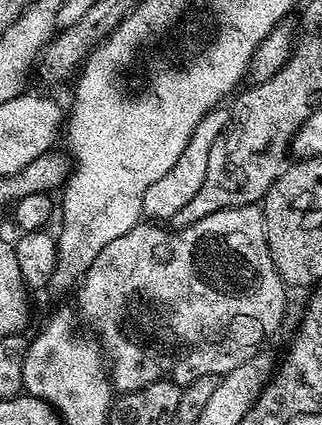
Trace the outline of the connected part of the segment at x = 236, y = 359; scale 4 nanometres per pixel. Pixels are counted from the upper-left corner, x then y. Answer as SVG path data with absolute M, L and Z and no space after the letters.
M259 206L227 207L218 213L210 213L210 217L202 217L202 221L194 221L194 225L168 231L163 231L160 227L151 227L147 221L137 223L134 229L130 229L130 233L122 233L122 237L114 237L114 241L110 241L110 245L106 245L106 249L102 249L102 253L94 257L94 265L86 269L86 273L78 283L75 310L100 334L98 341L110 364L110 382L120 393L137 391L159 379L171 379L172 382L183 385L207 375L217 377L229 375L234 369L238 369L238 365L251 359L263 348L260 346L279 329L280 322L284 319L286 284L282 281L272 260L264 228L264 212Z

